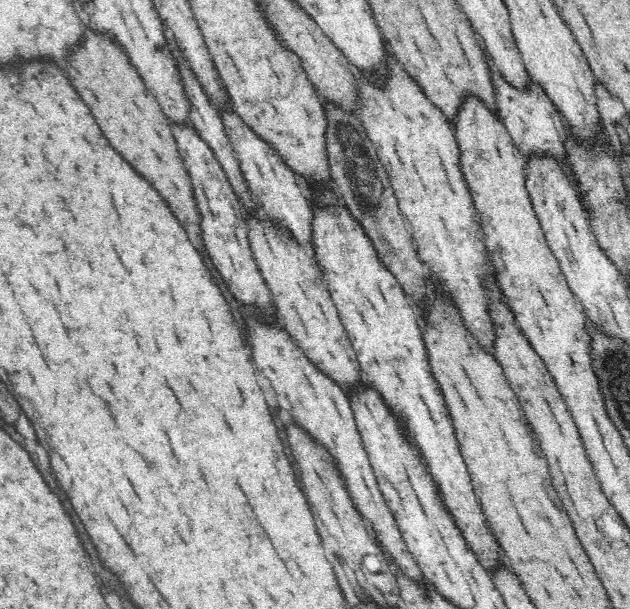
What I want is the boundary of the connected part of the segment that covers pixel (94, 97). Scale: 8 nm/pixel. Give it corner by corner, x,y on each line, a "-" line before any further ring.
85,31
81,49
69,57
67,73
81,99
95,115
103,135
109,139
113,149
157,189
167,201
179,223
199,225
201,214
193,196
193,186
182,157
178,151
168,117
161,111
155,96
151,95
139,72
135,70
125,52
107,35
101,37
93,31

